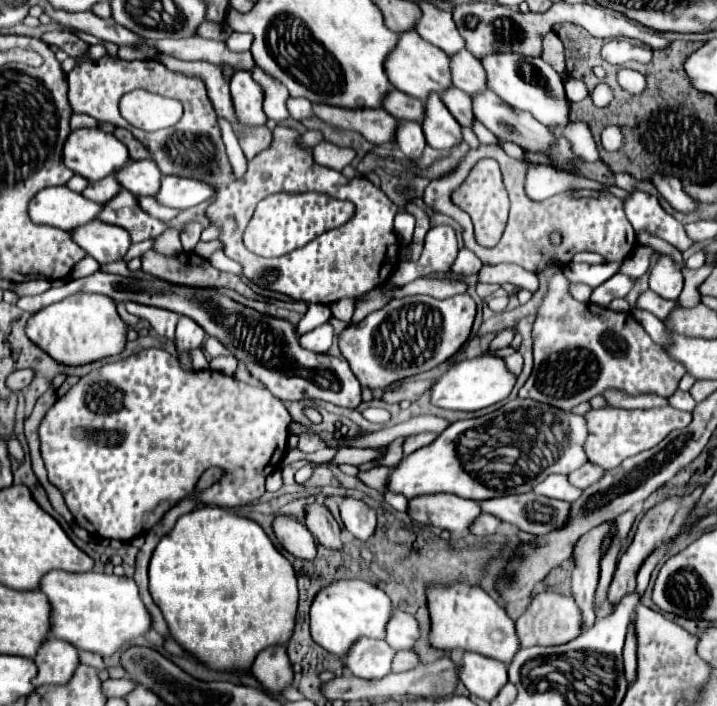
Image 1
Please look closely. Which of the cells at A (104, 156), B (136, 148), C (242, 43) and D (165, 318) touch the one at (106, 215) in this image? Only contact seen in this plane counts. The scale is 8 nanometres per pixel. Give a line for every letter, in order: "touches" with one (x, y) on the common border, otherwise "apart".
A: apart
B: apart
C: apart
D: apart

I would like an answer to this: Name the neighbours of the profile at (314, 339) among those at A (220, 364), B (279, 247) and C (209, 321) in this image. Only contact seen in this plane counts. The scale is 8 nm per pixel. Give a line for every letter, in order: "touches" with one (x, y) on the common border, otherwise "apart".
A: apart
B: apart
C: touches (307, 348)

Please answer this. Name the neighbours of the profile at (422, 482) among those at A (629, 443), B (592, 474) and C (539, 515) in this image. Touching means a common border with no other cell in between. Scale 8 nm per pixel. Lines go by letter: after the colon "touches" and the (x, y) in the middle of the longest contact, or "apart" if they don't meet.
A: touches (586, 438)
B: touches (577, 468)
C: touches (505, 494)

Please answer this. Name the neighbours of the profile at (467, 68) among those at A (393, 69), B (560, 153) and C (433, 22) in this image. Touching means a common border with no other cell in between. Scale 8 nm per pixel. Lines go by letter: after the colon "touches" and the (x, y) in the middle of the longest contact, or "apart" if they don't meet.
A: touches (450, 70)
B: touches (478, 92)
C: touches (457, 52)

